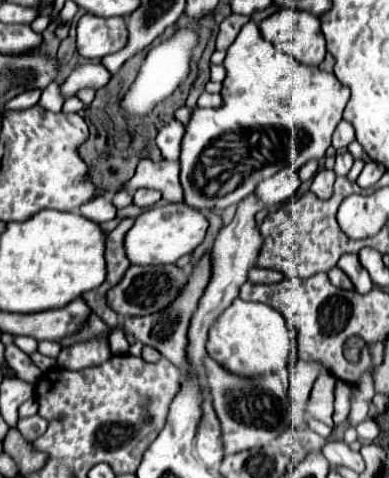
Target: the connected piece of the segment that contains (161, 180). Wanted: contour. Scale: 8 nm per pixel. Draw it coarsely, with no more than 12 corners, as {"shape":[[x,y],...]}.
{"shape":[[138,161],[128,193],[152,187],[164,201],[182,201],[178,161]]}

